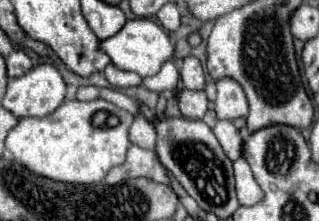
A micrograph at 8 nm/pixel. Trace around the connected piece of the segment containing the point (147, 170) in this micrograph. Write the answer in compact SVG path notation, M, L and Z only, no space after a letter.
M132 145L128 149L126 161L122 165L116 165L108 171L108 175L104 177L104 183L108 181L110 185L114 185L114 183L120 183L120 181L132 179L132 177L150 177L150 179L166 183L166 185L170 183L166 177L166 169L162 167L156 153L150 149L142 149L138 145Z

